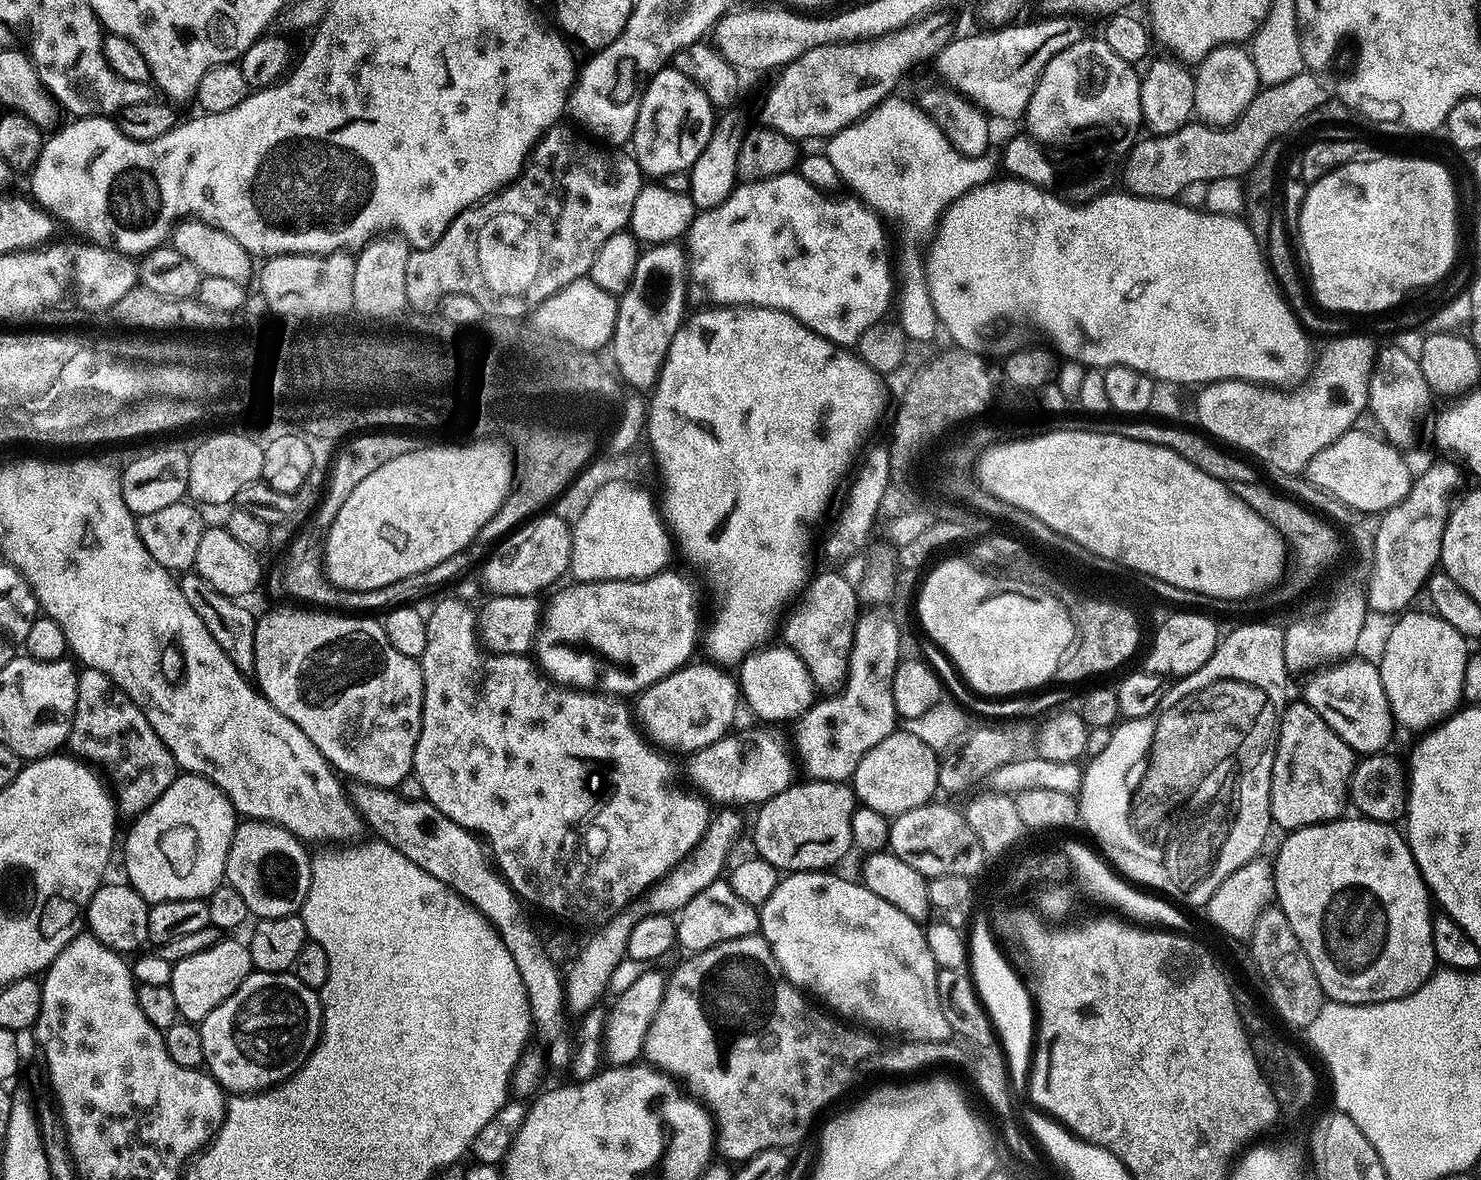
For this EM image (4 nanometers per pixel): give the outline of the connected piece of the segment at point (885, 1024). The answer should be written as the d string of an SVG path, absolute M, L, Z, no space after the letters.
M821 870L785 875L768 901L759 905L759 935L770 946L785 978L845 1021L869 1029L897 1032L905 1041L952 1040L952 1027L950 1022L946 1022L946 1014L942 1014L942 1006L938 1002L938 969L924 937L925 929L902 914L898 906L890 906L890 902L878 898L878 894L864 887L863 883L856 881L855 884L832 874Z

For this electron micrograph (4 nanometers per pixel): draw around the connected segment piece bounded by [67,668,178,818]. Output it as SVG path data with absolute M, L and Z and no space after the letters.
M84 668L79 677L78 698L67 747L85 761L108 764L116 782L114 796L119 811L135 818L175 782L178 775L176 759L162 738L154 734L150 722L146 722L146 714L142 714L140 707L120 689L119 684L97 668Z

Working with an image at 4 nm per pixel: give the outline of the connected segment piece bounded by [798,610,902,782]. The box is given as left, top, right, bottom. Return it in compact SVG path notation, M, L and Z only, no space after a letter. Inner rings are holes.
M864 610L856 617L854 642L848 663L848 678L835 694L817 699L799 717L800 752L808 763L813 780L851 781L864 755L874 750L884 738L897 731L898 717L894 706L892 683L901 653L888 653L888 643L896 632L896 620L884 610ZM868 611L868 612L867 612Z

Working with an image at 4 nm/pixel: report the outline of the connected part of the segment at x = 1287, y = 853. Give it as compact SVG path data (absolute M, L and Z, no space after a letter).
M1341 818L1289 831L1272 868L1274 900L1286 914L1298 942L1302 942L1302 950L1306 950L1329 1001L1381 1004L1409 996L1431 978L1437 967L1432 937L1434 904L1401 829L1399 832L1396 826L1380 820L1355 819Z

